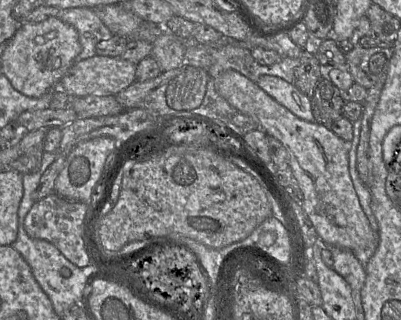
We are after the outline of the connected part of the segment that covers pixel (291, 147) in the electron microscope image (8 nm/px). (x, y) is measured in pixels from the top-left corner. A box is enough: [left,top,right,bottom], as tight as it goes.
[216,70,374,250]

